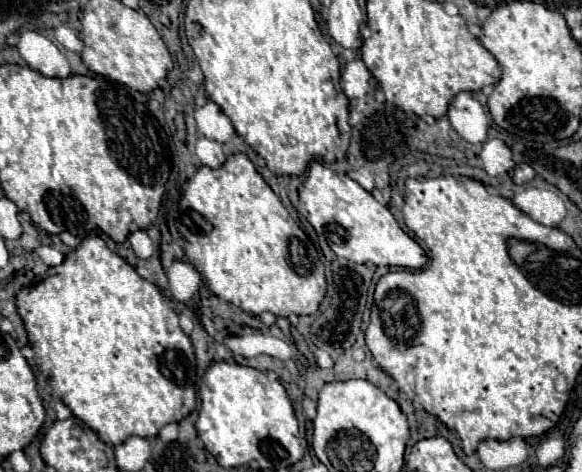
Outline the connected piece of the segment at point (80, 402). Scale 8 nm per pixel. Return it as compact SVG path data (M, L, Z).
M97 235L85 237L81 241L81 245L71 253L71 257L67 257L63 261L63 265L51 267L47 271L47 275L39 283L23 287L19 291L19 295L17 295L17 309L19 309L19 315L21 315L23 323L25 323L25 329L27 329L27 335L29 335L29 345L33 347L35 357L39 361L39 369L49 379L51 395L55 399L63 401L77 419L87 423L87 427L91 427L99 435L99 439L103 439L103 443L109 443L109 445L117 447L119 443L123 443L131 435L139 435L139 437L147 437L147 439L157 437L161 427L165 427L167 423L179 423L183 417L187 417L195 409L195 405L197 405L197 393L195 393L195 351L193 351L193 345L191 345L189 337L179 327L177 313L169 307L169 301L165 299L165 295L161 295L157 285L147 281L147 279L143 279L135 271L135 267L131 267L117 253L109 251L101 237L97 237Z

